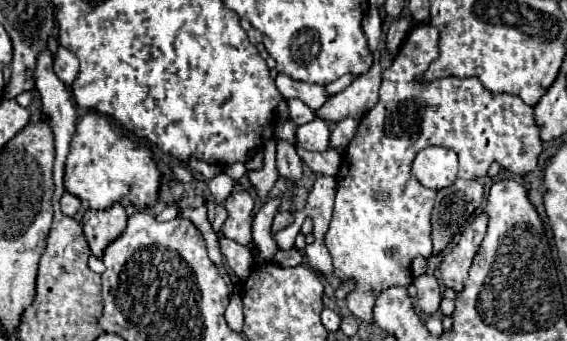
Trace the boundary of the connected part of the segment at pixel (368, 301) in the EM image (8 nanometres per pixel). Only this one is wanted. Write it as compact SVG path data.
M419 24L415 28L411 28L411 32L407 34L401 50L397 52L397 56L393 58L391 66L383 70L383 84L381 84L381 92L379 92L379 102L361 118L359 122L359 128L357 128L357 134L353 136L353 140L349 142L347 146L347 154L343 154L343 162L341 162L341 168L339 168L339 174L337 174L337 196L335 196L335 208L333 208L333 218L331 218L331 224L329 224L329 230L325 234L325 246L327 250L331 252L333 256L333 272L337 274L339 280L347 280L347 278L353 278L357 282L357 290L351 292L347 296L347 306L349 310L365 320L365 322L371 322L373 320L373 306L375 306L375 298L381 290L389 288L389 286L407 286L413 276L411 276L411 260L415 256L429 256L431 254L431 210L433 210L436 191L425 186L421 186L411 172L411 167L413 164L413 158L419 150L427 148L427 146L445 146L445 148L451 148L457 152L459 163L458 177L466 180L475 180L478 178L483 178L487 176L487 170L489 166L497 160L501 162L501 166L509 172L515 172L515 174L527 174L531 170L537 168L537 158L541 154L541 138L539 138L539 128L535 124L535 118L533 118L533 108L527 106L521 98L517 96L509 96L509 94L493 94L489 92L477 78L467 78L467 80L459 80L459 78L439 78L431 84L417 84L417 76L421 76L429 64L439 56L439 30L431 24Z

